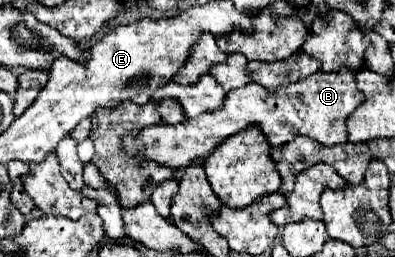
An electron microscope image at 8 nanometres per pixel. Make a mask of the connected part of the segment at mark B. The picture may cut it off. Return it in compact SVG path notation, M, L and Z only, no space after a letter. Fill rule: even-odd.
M342 66L338 72L316 72L296 84L288 84L276 90L266 90L260 84L248 84L232 90L226 96L226 108L222 112L208 112L196 118L188 118L176 126L146 128L142 136L128 136L126 150L142 152L150 160L182 168L198 156L206 156L214 150L214 140L226 140L248 126L258 126L272 146L282 146L294 136L308 136L324 146L336 146L348 142L346 118L364 102L362 92L356 88L356 70Z

